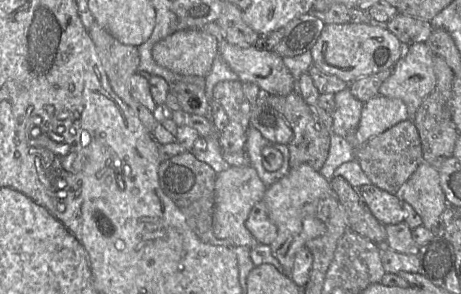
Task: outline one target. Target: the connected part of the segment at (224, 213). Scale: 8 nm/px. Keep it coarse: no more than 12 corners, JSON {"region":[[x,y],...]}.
{"region":[[251,165],[217,175],[213,233],[233,246],[259,242],[245,222],[266,186]]}

